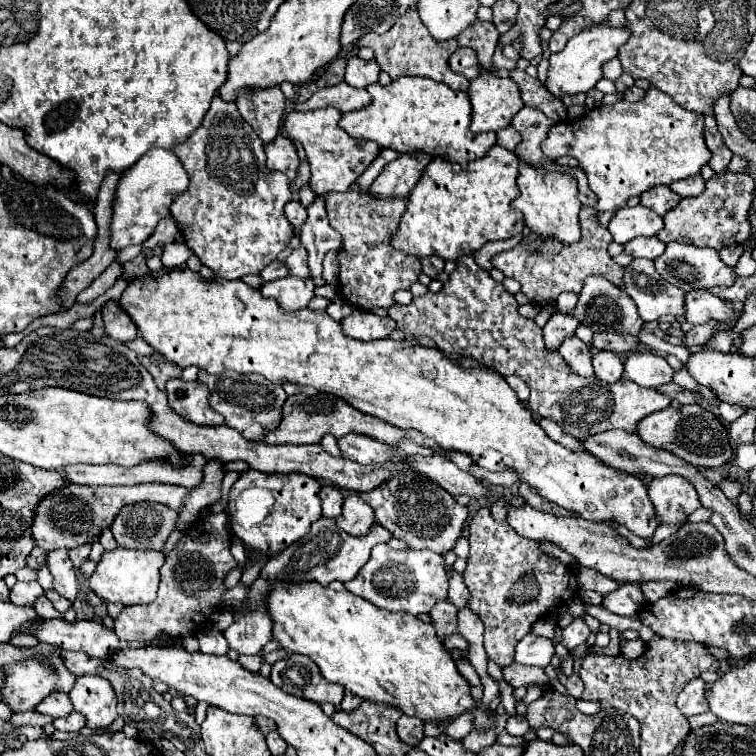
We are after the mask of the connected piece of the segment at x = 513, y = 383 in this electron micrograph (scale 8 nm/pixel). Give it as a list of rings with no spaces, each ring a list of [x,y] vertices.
[[[508,376],[506,382],[508,382],[508,386],[516,392],[516,396],[518,396],[522,402],[528,400],[528,386],[526,386],[526,382],[522,382],[518,376]]]

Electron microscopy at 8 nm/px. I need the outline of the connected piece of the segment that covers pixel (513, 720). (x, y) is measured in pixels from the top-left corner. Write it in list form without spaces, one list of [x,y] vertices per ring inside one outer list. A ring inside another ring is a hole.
[[[516,714],[516,716],[510,716],[506,722],[506,732],[512,736],[524,736],[528,730],[530,730],[530,726],[528,726],[528,720],[524,716]]]

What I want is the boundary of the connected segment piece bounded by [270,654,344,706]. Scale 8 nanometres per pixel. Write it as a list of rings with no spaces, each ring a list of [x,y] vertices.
[[[290,654],[272,664],[270,680],[284,692],[312,700],[316,704],[330,702],[338,706],[344,696],[344,688],[324,680],[312,658],[302,654]]]

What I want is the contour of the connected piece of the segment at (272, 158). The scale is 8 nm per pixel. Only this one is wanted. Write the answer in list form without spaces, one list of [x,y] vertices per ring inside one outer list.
[[[280,134],[264,150],[266,150],[266,156],[268,156],[266,168],[270,168],[270,172],[282,172],[282,174],[286,174],[294,182],[296,176],[298,176],[300,158],[296,154],[296,148],[294,148],[292,140],[288,140],[288,138],[284,138]]]

